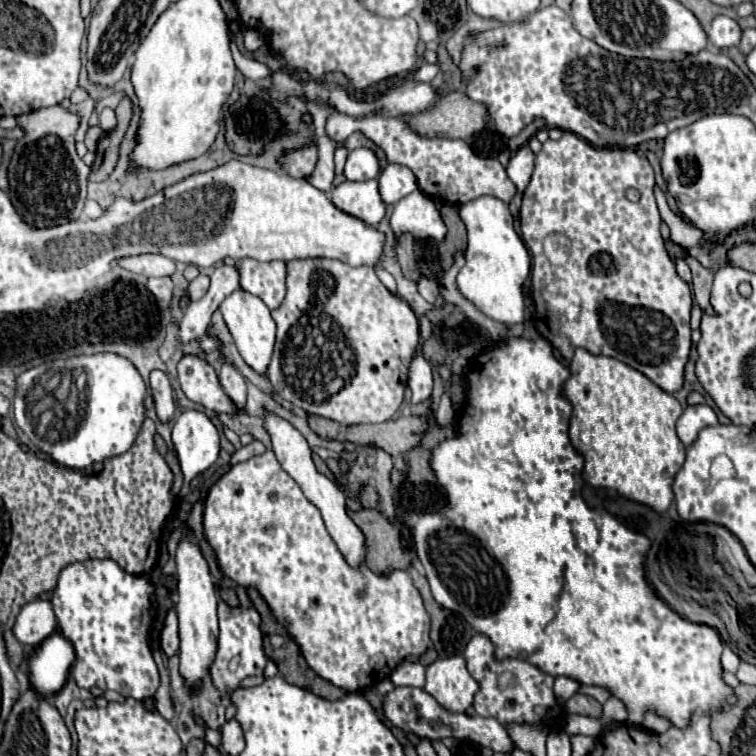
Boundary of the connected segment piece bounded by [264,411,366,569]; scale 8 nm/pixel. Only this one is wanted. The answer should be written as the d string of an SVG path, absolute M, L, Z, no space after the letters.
M272 411L264 413L264 429L268 431L268 435L272 439L272 451L274 451L276 459L278 459L278 463L300 485L300 489L304 491L306 499L318 507L318 511L322 513L322 519L326 523L326 529L328 529L330 537L338 545L338 549L344 555L344 559L348 561L348 565L354 567L354 569L362 567L364 565L364 557L366 557L366 537L354 525L354 521L348 517L348 513L346 513L346 499L344 499L342 491L336 487L336 483L332 483L326 475L322 475L322 473L316 471L312 455L310 455L312 449L306 443L306 439L302 437L302 433L294 425L290 425L286 419L274 415Z

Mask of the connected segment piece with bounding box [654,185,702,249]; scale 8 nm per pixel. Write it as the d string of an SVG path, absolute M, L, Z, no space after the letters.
M658 185L654 187L654 195L656 195L656 203L658 203L658 209L660 209L662 221L670 227L670 233L672 233L670 239L672 239L676 245L680 245L682 249L690 249L690 247L698 245L702 233L700 233L696 227L692 227L690 223L686 223L684 219L676 217L676 215L668 209L664 191L662 191Z

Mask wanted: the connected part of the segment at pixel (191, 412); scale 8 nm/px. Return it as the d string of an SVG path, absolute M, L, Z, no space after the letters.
M184 409L176 421L174 421L174 429L172 429L172 441L180 459L180 467L182 467L183 486L177 494L176 503L183 502L184 496L190 492L190 483L196 475L204 473L208 467L214 465L214 461L218 459L220 453L220 433L216 429L216 425L212 423L212 419L198 409Z

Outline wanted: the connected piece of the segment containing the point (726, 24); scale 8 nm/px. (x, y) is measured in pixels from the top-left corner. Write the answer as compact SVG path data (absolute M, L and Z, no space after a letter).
M716 17L708 29L708 39L712 45L720 47L720 49L726 49L726 47L734 47L740 43L740 37L742 37L742 29L740 25L730 19L730 17Z

